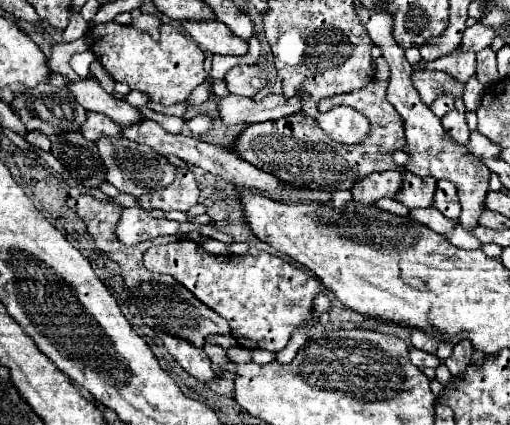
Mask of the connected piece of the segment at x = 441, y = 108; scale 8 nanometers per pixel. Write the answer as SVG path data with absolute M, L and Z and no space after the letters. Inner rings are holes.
M441 96L441 98L437 98L437 100L431 104L431 110L433 110L439 118L443 118L445 114L449 114L449 112L453 110L453 100L455 100L455 98L451 98L451 96Z

